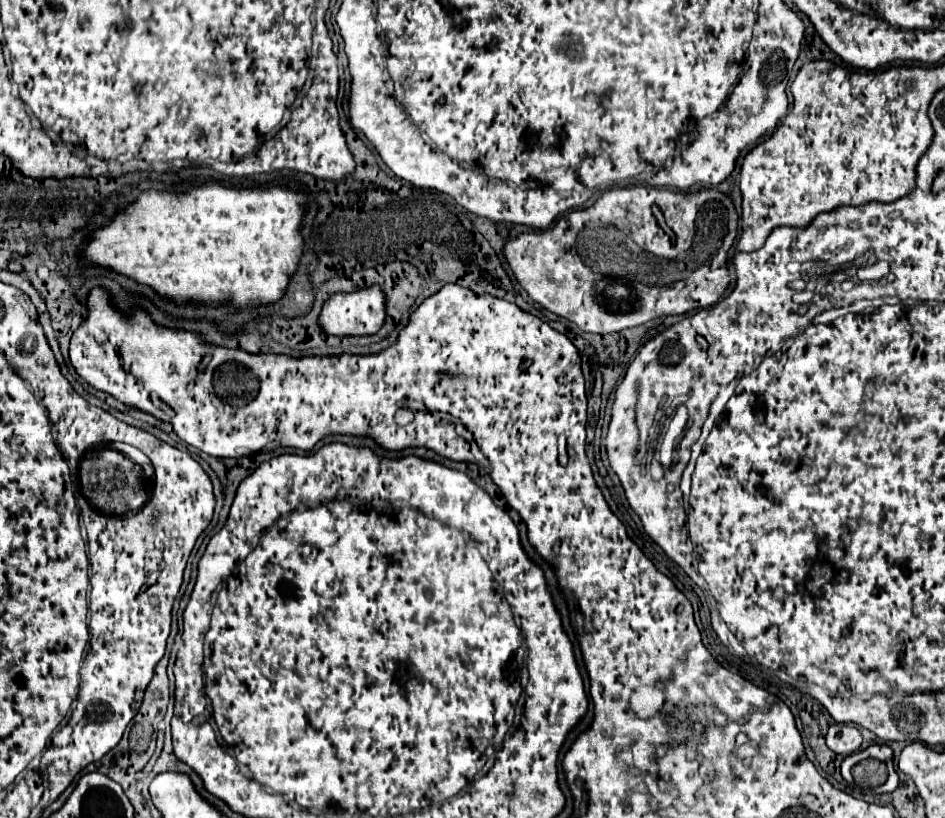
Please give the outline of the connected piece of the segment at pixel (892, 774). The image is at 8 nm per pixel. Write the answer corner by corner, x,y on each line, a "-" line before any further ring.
892,750
892,765
888,767
888,779
883,785
875,789
876,794
891,793
895,791
899,785
899,776
897,772
895,771
893,756
894,755
893,755
893,750

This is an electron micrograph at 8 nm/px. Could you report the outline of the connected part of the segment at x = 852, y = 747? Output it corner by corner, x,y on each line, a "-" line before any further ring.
836,723
828,729
826,733
826,745
840,755
850,755
860,749
862,745
862,735
854,725
842,725

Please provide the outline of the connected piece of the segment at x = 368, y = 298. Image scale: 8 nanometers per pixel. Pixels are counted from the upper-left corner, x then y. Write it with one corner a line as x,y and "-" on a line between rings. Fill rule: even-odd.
374,285
354,293
334,293
322,307
320,325
328,335
350,337
350,335
370,335
376,333
386,317
386,301
384,293

